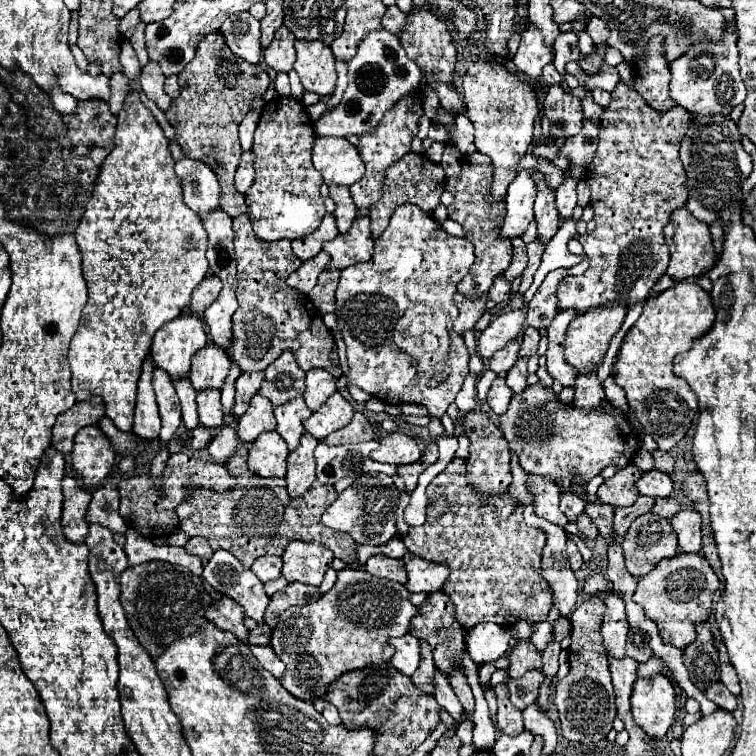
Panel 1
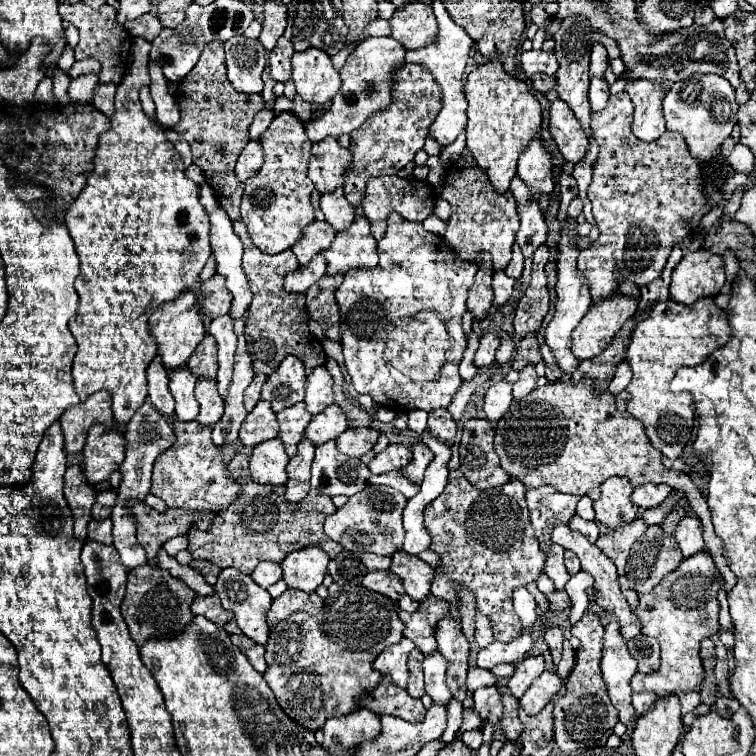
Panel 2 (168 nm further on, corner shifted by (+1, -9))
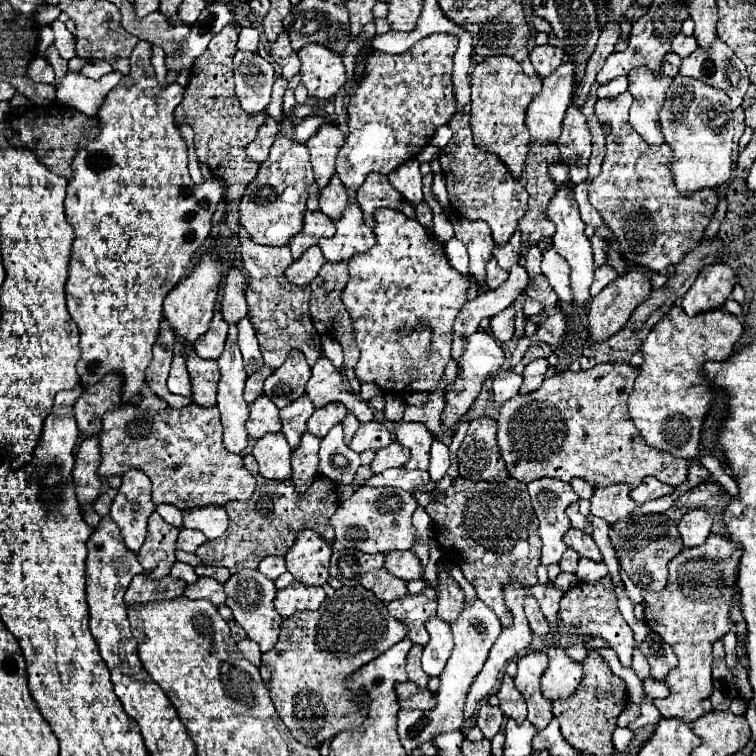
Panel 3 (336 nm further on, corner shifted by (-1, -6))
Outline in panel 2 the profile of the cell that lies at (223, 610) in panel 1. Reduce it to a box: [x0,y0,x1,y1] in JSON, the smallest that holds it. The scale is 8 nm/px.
[192,594,234,626]

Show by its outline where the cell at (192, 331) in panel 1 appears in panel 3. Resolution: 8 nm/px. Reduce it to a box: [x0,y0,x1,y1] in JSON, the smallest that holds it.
[164,253,222,343]

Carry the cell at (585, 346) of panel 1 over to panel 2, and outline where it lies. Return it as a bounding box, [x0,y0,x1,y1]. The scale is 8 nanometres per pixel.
[572,294,638,360]

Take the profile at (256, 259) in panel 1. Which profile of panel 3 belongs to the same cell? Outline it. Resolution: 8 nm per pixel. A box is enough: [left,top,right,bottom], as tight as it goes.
[240,232,322,369]

